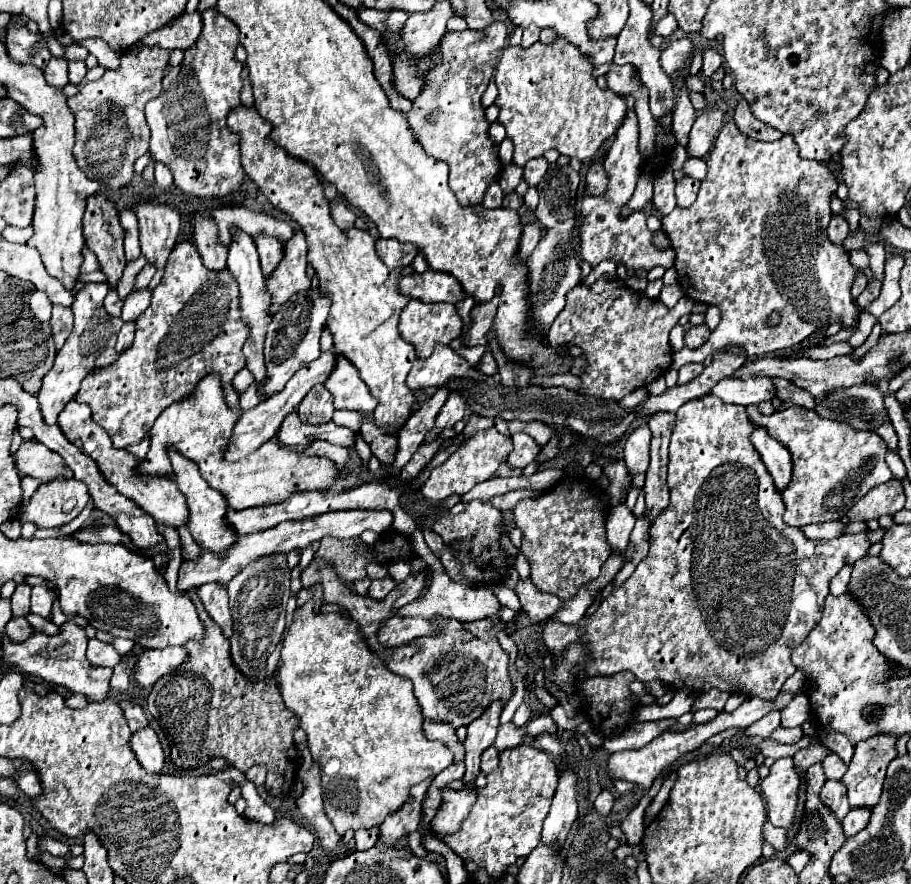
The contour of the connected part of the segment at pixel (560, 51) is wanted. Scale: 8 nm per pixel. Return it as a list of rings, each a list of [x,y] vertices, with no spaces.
[[[560,35],[554,43],[544,45],[536,41],[528,49],[518,45],[506,45],[496,67],[494,81],[498,87],[498,97],[494,101],[494,105],[500,109],[498,123],[504,125],[506,137],[514,143],[512,163],[518,167],[524,167],[526,161],[534,157],[542,157],[548,149],[556,149],[560,155],[578,159],[580,163],[596,159],[604,143],[616,137],[616,129],[622,125],[628,111],[622,95],[608,89],[600,89],[596,85],[592,57],[584,57],[580,49],[576,49],[576,45],[564,41],[564,37]]]

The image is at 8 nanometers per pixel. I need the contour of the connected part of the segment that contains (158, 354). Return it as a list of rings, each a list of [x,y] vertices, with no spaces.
[[[180,241],[166,263],[164,277],[160,285],[152,291],[152,301],[148,309],[136,319],[136,337],[134,343],[120,353],[118,361],[108,367],[92,369],[76,395],[78,403],[86,403],[92,409],[92,421],[96,421],[112,439],[116,447],[136,445],[144,439],[154,419],[172,403],[192,395],[196,385],[206,375],[218,375],[222,391],[230,409],[242,411],[238,403],[238,393],[232,387],[234,375],[246,367],[242,355],[242,345],[248,337],[248,327],[240,319],[238,307],[238,285],[228,271],[210,271],[202,265],[202,259],[196,247],[190,241]]]

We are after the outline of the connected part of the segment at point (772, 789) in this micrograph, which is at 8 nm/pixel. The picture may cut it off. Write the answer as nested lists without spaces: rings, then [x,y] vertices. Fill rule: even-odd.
[[[792,757],[776,759],[770,767],[770,775],[760,779],[760,793],[766,801],[768,821],[776,827],[790,827],[796,811],[798,773],[792,765]]]

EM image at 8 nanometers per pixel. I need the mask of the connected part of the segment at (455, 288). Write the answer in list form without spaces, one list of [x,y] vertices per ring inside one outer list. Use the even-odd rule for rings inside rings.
[[[432,269],[424,271],[422,275],[420,273],[404,275],[398,281],[398,289],[406,297],[414,297],[414,299],[420,299],[424,303],[436,303],[436,301],[456,303],[456,301],[462,301],[466,297],[460,283],[452,275],[432,271]]]

